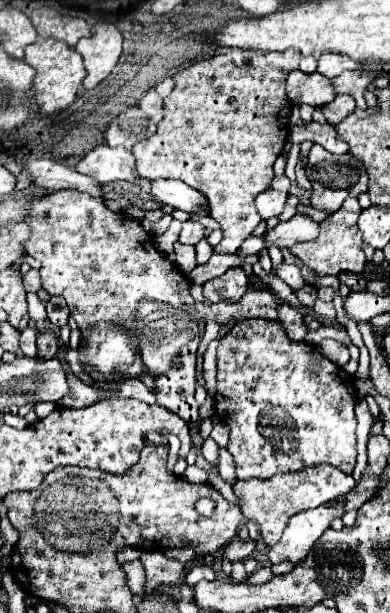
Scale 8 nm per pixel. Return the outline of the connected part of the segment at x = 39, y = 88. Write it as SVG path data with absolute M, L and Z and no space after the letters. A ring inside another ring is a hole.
M39 38L37 42L25 48L25 62L37 70L35 100L37 100L37 106L39 106L37 110L41 116L57 116L61 110L73 104L83 78L87 76L87 70L83 66L83 58L71 46L67 46L65 42Z

